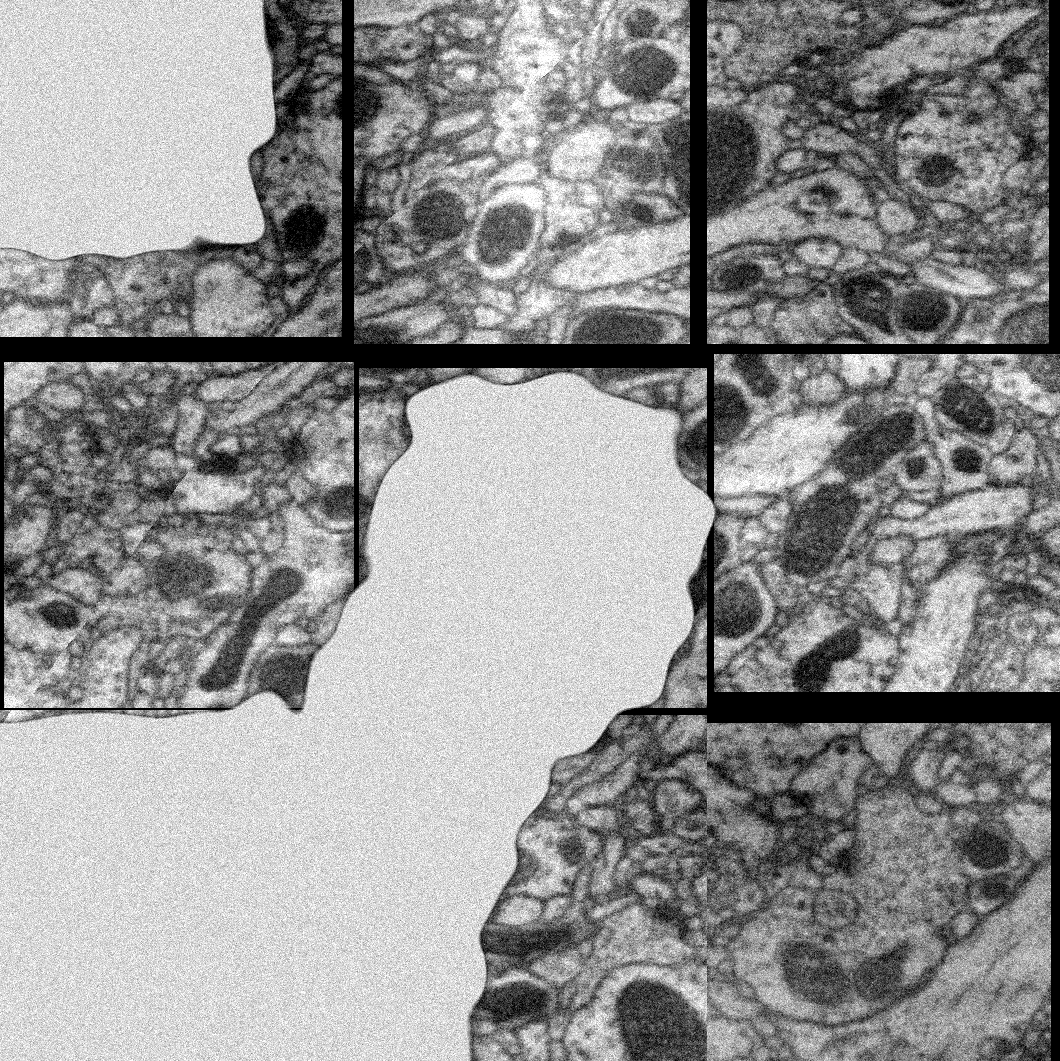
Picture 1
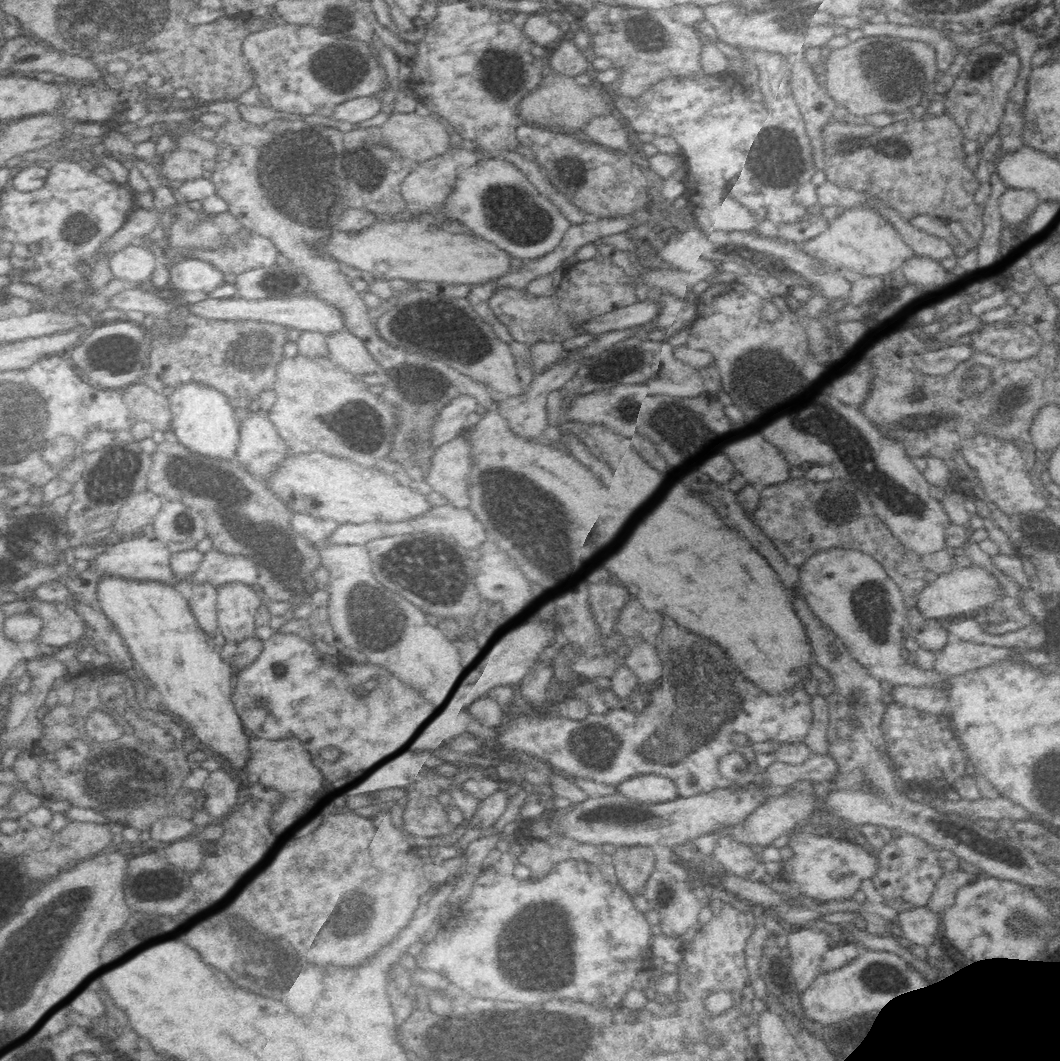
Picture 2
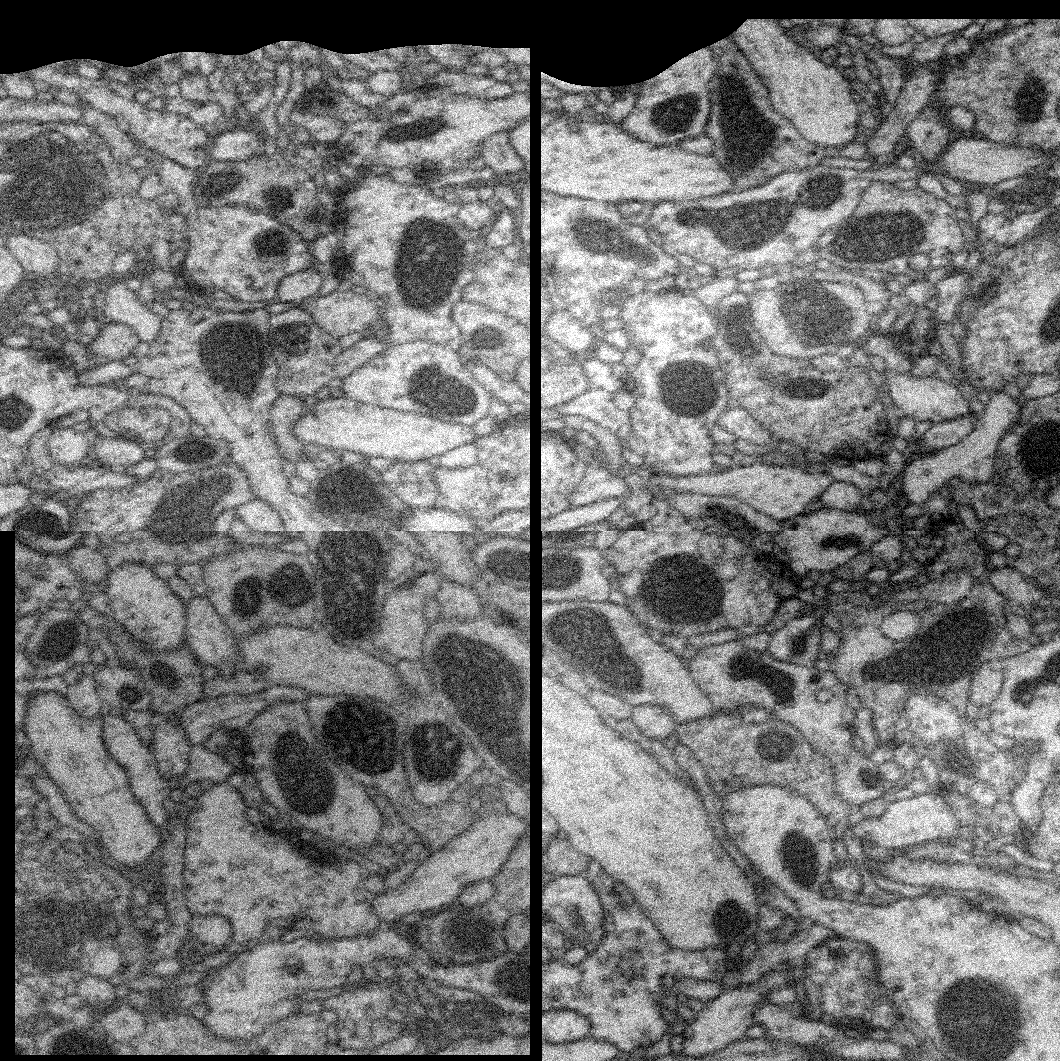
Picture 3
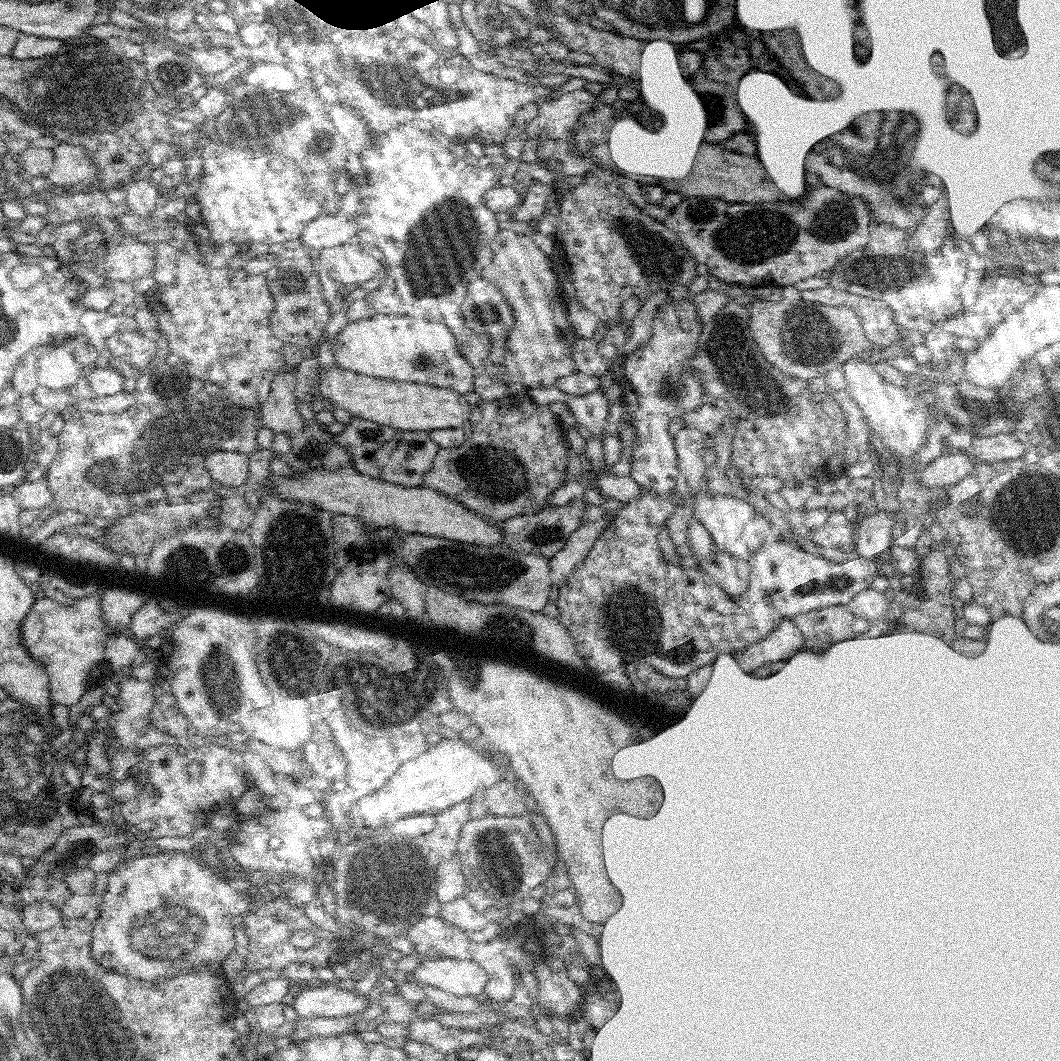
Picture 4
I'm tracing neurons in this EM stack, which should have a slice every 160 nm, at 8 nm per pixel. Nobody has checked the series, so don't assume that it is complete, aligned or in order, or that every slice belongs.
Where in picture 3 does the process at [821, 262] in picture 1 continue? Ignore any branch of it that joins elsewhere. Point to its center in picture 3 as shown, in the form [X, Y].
[119, 450]

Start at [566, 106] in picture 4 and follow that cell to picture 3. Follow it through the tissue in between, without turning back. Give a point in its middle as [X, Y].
[497, 154]

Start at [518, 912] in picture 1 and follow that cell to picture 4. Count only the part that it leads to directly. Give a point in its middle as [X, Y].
[466, 979]

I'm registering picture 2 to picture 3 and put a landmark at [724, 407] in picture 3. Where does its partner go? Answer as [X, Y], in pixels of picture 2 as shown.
[811, 172]

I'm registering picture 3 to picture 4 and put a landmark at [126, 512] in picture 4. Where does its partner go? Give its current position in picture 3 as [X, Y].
[179, 558]

